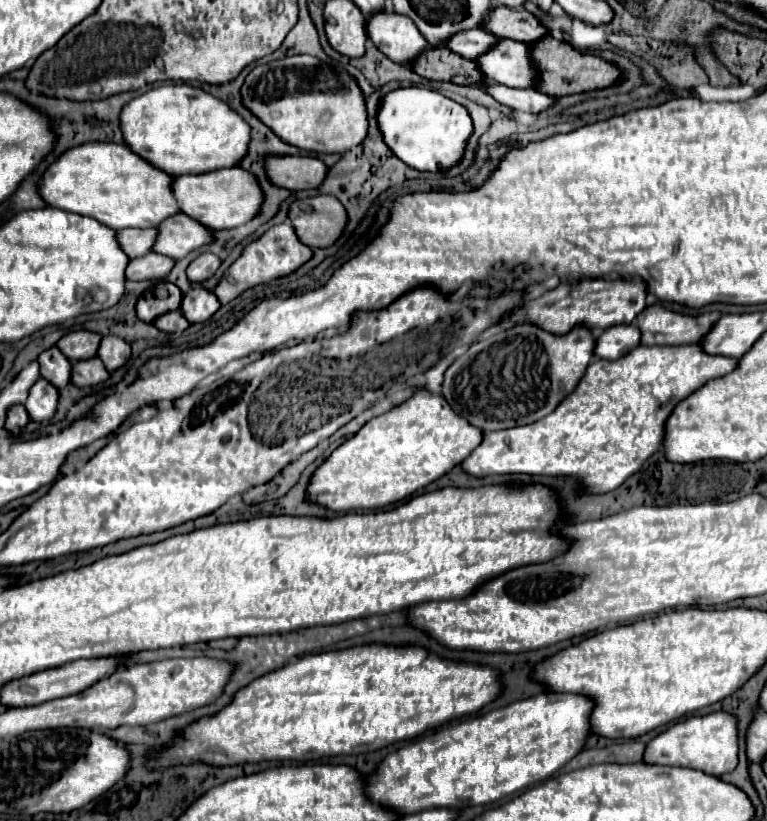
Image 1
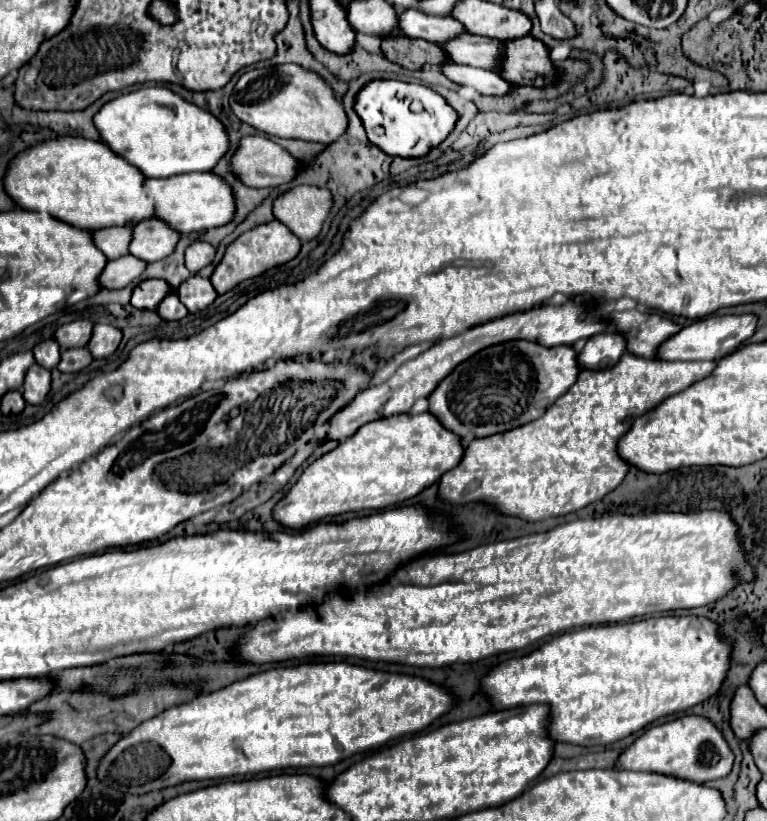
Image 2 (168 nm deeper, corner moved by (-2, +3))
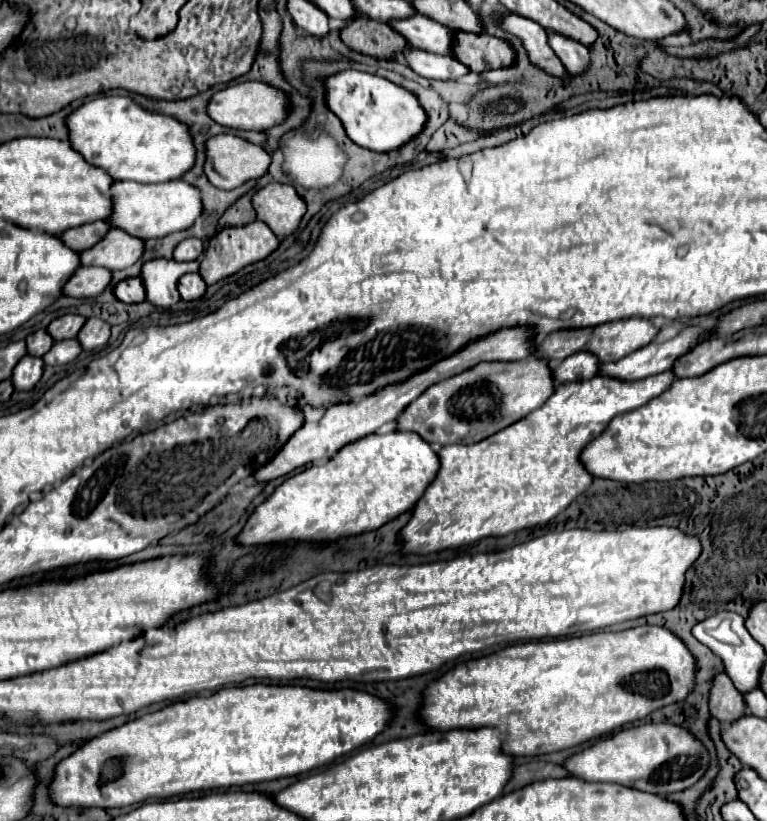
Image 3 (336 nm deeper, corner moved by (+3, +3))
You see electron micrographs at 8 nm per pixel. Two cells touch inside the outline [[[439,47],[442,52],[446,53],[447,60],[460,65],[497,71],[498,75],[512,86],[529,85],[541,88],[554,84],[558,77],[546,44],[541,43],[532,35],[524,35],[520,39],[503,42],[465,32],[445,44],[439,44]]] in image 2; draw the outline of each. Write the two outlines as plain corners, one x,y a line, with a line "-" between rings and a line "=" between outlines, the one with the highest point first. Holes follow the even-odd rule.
468,32
439,44
447,60
453,63
497,71
501,61
503,41
481,37
=
532,35
503,42
498,75
513,85
541,88
555,83
557,72
548,48

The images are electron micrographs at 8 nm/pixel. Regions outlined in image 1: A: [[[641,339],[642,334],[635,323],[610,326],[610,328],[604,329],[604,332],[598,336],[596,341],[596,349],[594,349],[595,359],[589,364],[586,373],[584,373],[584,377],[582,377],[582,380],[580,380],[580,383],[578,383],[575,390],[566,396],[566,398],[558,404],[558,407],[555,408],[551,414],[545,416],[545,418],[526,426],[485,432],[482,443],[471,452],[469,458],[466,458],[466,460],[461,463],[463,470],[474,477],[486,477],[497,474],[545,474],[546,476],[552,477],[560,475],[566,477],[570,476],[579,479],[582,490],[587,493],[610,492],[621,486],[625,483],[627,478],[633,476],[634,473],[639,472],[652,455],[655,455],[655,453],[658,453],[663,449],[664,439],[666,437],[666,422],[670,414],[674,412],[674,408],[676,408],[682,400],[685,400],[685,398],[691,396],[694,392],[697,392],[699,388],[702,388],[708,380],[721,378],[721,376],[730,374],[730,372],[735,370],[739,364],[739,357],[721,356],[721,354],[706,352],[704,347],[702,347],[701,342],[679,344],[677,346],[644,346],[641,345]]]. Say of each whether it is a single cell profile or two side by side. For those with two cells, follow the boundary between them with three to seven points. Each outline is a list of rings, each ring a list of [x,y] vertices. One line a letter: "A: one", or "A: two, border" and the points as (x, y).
A: two, border (640, 345), (616, 359), (595, 357)

